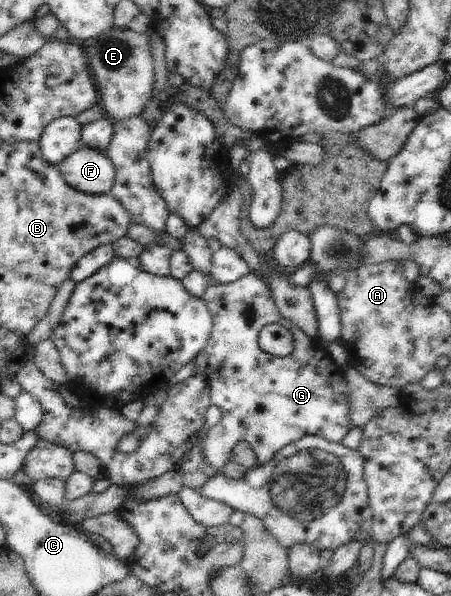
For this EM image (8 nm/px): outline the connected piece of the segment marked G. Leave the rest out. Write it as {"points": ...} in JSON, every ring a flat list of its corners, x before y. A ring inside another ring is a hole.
{"points":[[250,272,248,275,242,276,240,279,237,279,235,282,230,282,227,284,218,284,215,283,208,287,204,292,204,295,201,297,201,300,206,304,206,307,209,309,213,319,213,328,206,341,203,350,207,353,209,357,208,367,206,367,205,372,207,373,207,378,209,379,209,384,211,387,211,405,216,405,221,413,221,420,213,425,208,427,203,435,201,440,201,446,203,453,206,457,205,463,211,463,212,465,217,466,220,470,223,467,230,463,231,453,237,443,240,443,242,440,246,440,255,451,257,455,257,463,265,464,270,461,270,458,273,455,276,455,285,445,295,442,304,436,315,435,322,436,324,439,330,440,331,442,341,443,342,439,346,437,346,433,354,427,349,416,349,387,346,378,344,377,344,368,340,366,331,356,331,353,325,348,325,346,319,341,319,339,312,339,310,336,307,336,297,325,294,325,291,321,288,321,285,317,282,317,282,314,277,310,275,299,273,298,272,290,269,285,260,278,260,275],[268,324,280,324,285,328,288,328,295,337,295,348,290,355,286,357,278,357,275,355,270,355,265,351,262,351,259,346,259,333,260,330]]}

